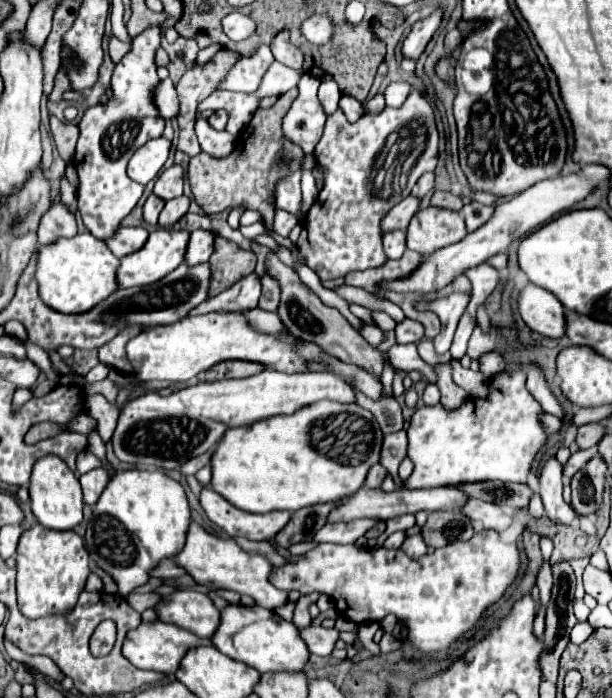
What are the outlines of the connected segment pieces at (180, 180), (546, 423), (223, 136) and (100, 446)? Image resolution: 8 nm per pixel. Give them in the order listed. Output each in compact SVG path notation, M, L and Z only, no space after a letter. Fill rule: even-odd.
M172 166L160 174L154 184L154 194L162 200L172 200L182 196L184 188L184 170L180 166Z
M544 414L544 416L542 416L542 424L548 435L560 432L560 430L562 430L563 425L558 418L554 418L554 416L550 416L550 414Z
M196 120L196 136L200 142L202 152L210 154L212 158L228 156L234 150L236 136L227 131L214 130L206 120Z
M92 432L92 436L88 438L88 442L90 442L90 444L88 444L88 450L92 450L92 452L100 458L102 466L104 466L111 475L114 475L116 470L111 467L108 460L106 460L106 448L104 448L104 442L102 442L102 438L98 436L98 432Z

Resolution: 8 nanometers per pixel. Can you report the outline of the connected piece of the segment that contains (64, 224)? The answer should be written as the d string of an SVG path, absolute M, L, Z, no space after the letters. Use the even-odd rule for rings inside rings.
M52 202L40 220L38 242L50 244L58 240L58 236L74 236L76 232L76 216L70 212L70 208L64 202Z

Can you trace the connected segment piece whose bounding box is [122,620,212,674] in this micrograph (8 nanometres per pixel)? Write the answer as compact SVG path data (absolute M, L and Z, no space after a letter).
M160 622L158 624L140 624L138 628L130 630L126 634L124 646L122 646L122 654L136 666L142 670L156 670L156 672L164 672L164 674L174 674L182 662L182 658L186 656L188 650L198 648L198 646L212 646L212 640L208 638L198 638L192 632L184 630L184 628L176 628L174 624L166 624Z

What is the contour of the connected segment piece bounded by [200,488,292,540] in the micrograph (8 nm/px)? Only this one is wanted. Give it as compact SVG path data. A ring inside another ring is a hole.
M212 488L202 490L200 504L202 504L206 516L232 538L244 536L244 538L250 538L250 540L270 540L292 518L290 512L250 514L250 512L238 510L226 498L218 496Z

